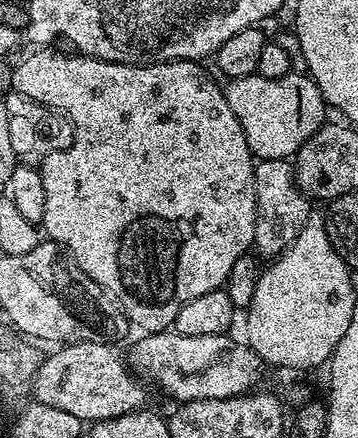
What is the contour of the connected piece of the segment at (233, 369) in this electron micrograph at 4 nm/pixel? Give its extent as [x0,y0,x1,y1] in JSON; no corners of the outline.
[127,329,263,401]

